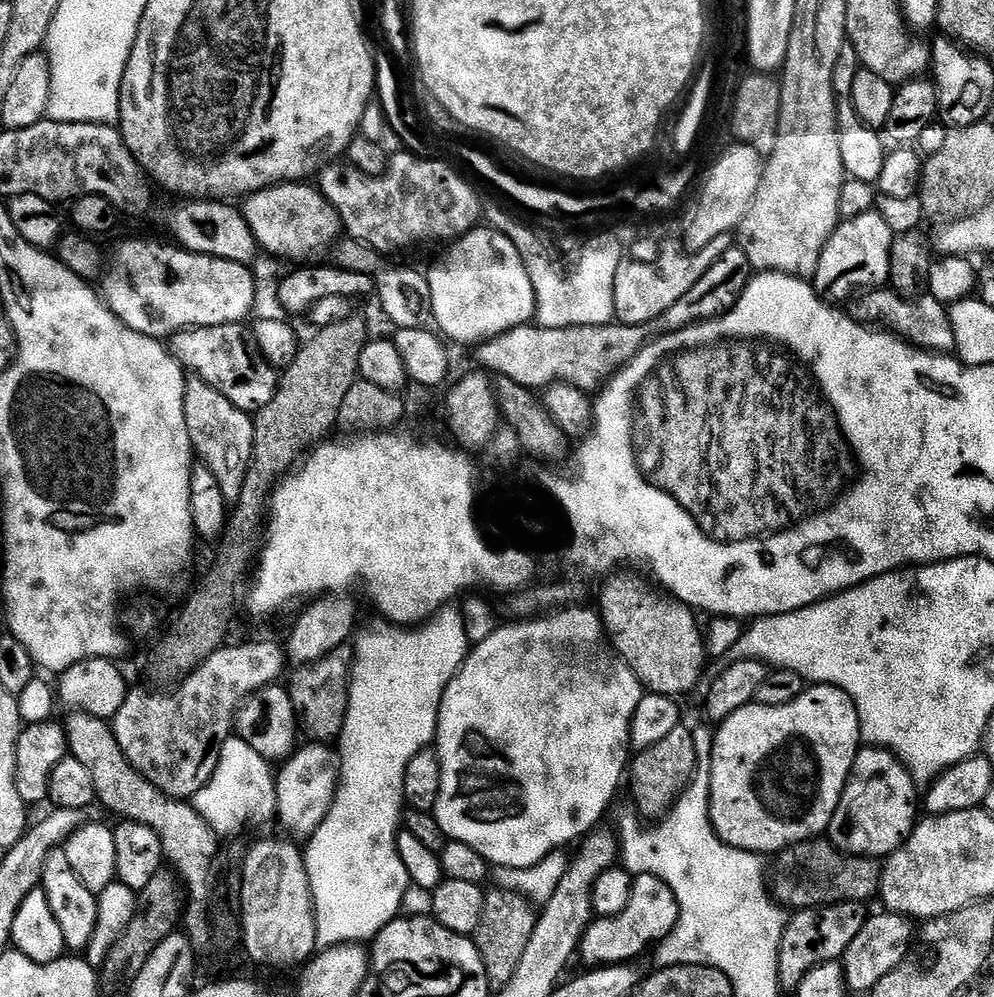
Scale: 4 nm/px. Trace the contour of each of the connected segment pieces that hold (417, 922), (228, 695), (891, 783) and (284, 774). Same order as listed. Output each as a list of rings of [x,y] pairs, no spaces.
[[[428,914],[412,916],[409,920],[402,919],[390,921],[375,937],[370,948],[370,964],[373,969],[386,970],[396,964],[401,974],[408,972],[408,976],[414,978],[414,972],[420,972],[420,976],[424,976],[424,972],[428,972],[428,976],[444,976],[440,968],[444,968],[444,964],[456,964],[458,974],[465,981],[472,980],[475,976],[484,976],[482,954],[472,936],[460,936]]]
[[[258,640],[231,646],[226,644],[206,659],[175,688],[158,694],[150,688],[132,688],[128,691],[113,731],[127,760],[149,778],[156,788],[172,799],[191,799],[211,778],[219,760],[220,747],[233,733],[238,709],[245,697],[269,687],[277,680],[288,662],[285,647],[272,640]]]
[[[864,746],[856,754],[852,763],[852,773],[844,787],[842,798],[836,807],[836,813],[828,823],[827,839],[831,840],[841,852],[850,856],[870,856],[873,858],[887,858],[907,840],[913,828],[918,823],[918,785],[912,779],[907,768],[897,756],[888,749],[879,746]]]
[[[308,742],[297,747],[288,759],[283,761],[284,769],[275,773],[276,808],[275,815],[280,816],[280,824],[292,838],[308,838],[316,832],[330,810],[336,796],[338,783],[338,760],[327,743]]]

